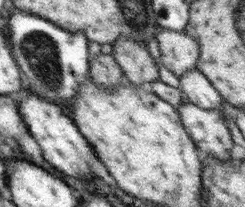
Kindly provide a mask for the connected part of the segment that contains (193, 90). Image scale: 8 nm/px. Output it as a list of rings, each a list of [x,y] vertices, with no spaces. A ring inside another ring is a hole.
[[[197,68],[188,70],[179,81],[180,90],[190,103],[207,110],[216,108],[221,111],[226,121],[226,113],[222,108],[223,97],[200,70]]]

